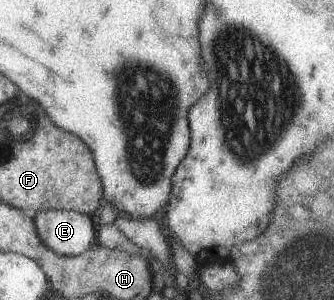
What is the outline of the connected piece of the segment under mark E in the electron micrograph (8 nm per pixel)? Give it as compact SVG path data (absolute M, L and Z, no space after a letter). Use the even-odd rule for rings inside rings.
M41 210L33 213L32 218L40 240L56 254L73 257L95 244L92 220L84 213Z

